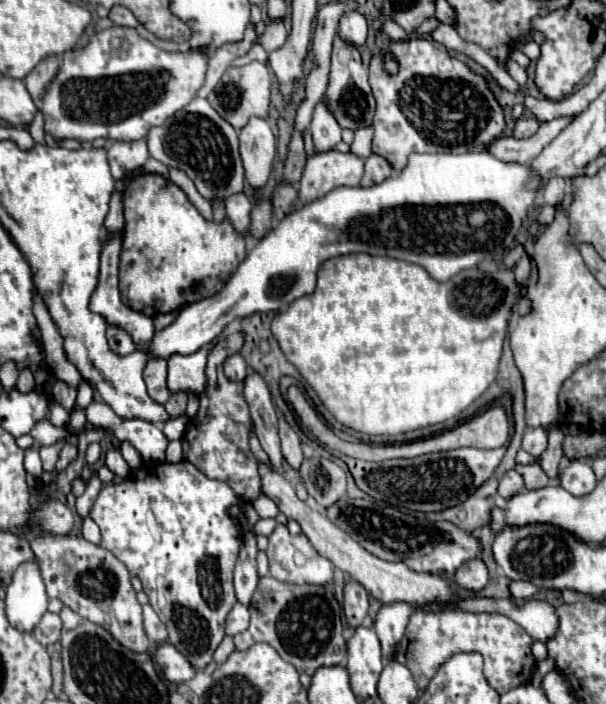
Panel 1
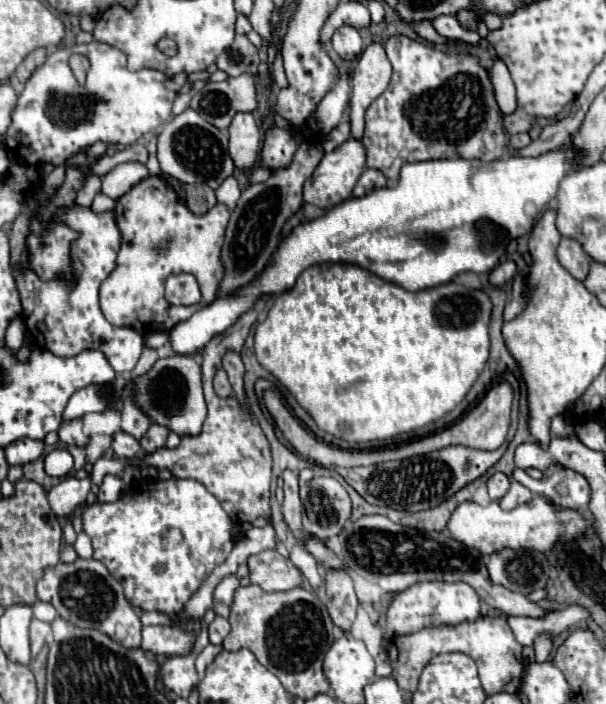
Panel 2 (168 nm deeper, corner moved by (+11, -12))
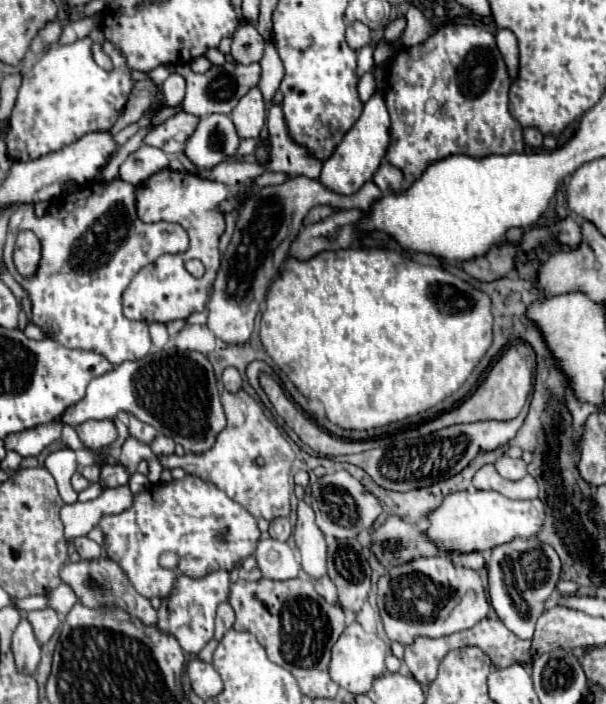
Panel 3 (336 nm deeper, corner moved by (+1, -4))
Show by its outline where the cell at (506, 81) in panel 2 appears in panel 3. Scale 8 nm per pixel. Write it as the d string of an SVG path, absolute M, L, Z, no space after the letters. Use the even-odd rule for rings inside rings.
M498 30L496 34L496 42L498 42L498 50L502 52L502 58L506 60L508 72L514 78L514 68L518 68L518 44L516 44L516 36L510 30Z

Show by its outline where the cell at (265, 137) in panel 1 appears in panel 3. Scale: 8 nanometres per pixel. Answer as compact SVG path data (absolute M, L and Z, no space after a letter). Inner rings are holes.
M258 88L248 90L230 112L230 118L240 138L258 138L266 122L266 108L262 102L262 92Z

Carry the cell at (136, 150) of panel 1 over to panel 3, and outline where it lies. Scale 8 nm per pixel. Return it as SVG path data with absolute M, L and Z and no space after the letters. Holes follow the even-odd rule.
M178 112L172 118L168 118L164 124L154 128L154 132L150 132L144 138L144 144L156 146L162 152L166 152L168 156L170 154L174 156L174 154L184 150L186 140L192 136L196 126L198 126L198 116L186 114L186 112Z

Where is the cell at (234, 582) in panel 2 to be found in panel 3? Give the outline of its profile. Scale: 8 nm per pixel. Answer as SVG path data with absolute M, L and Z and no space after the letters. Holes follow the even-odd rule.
M226 570L210 572L202 578L190 578L180 574L174 582L172 592L162 598L162 606L158 608L158 628L172 634L184 652L198 654L214 636L214 616L220 602L228 600L230 574Z

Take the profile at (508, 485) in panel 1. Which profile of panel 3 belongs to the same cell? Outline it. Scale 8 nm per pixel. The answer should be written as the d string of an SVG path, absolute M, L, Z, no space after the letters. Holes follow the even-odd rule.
M500 456L496 460L496 470L500 476L504 476L506 480L520 480L522 476L526 476L526 462L522 458L510 458L510 456Z

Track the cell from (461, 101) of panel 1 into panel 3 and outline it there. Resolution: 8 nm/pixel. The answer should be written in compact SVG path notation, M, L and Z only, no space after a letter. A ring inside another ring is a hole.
M466 24L446 26L430 36L430 40L414 48L404 48L390 64L386 78L384 96L392 118L392 146L386 154L386 162L398 166L404 172L406 182L412 184L430 164L454 154L482 158L490 154L524 152L526 146L522 140L522 126L508 110L508 88L508 68L498 52L496 36L486 28Z

